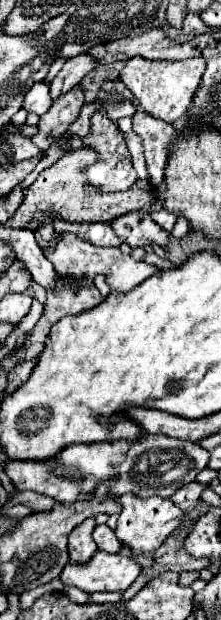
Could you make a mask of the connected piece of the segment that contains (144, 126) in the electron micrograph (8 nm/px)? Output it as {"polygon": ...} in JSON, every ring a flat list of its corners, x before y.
{"polygon":[[137,112,133,116,133,132,141,138,145,148,145,162,147,162,147,178,151,180,153,188,159,188,163,182,163,172,169,158,169,142,175,138,177,128,167,126,167,122,159,122,151,118,147,112]]}

